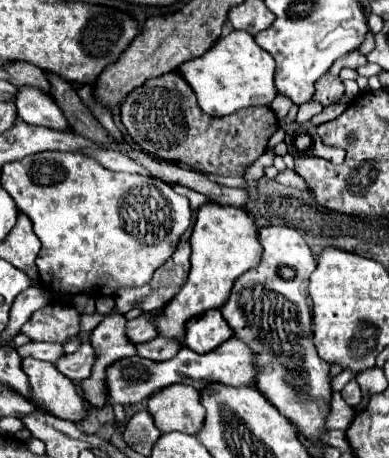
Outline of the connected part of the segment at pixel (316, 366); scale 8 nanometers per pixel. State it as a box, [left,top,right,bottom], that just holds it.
[221,226,331,442]

